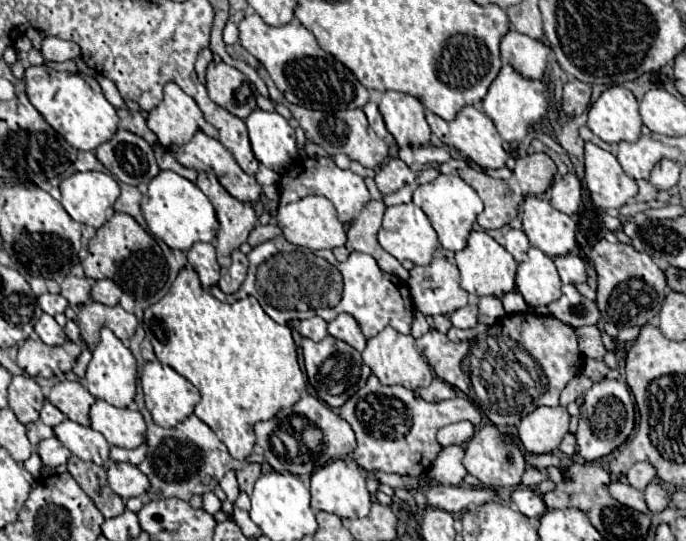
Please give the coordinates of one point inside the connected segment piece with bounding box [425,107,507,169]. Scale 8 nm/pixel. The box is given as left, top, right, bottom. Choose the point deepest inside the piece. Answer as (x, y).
(473, 133)

